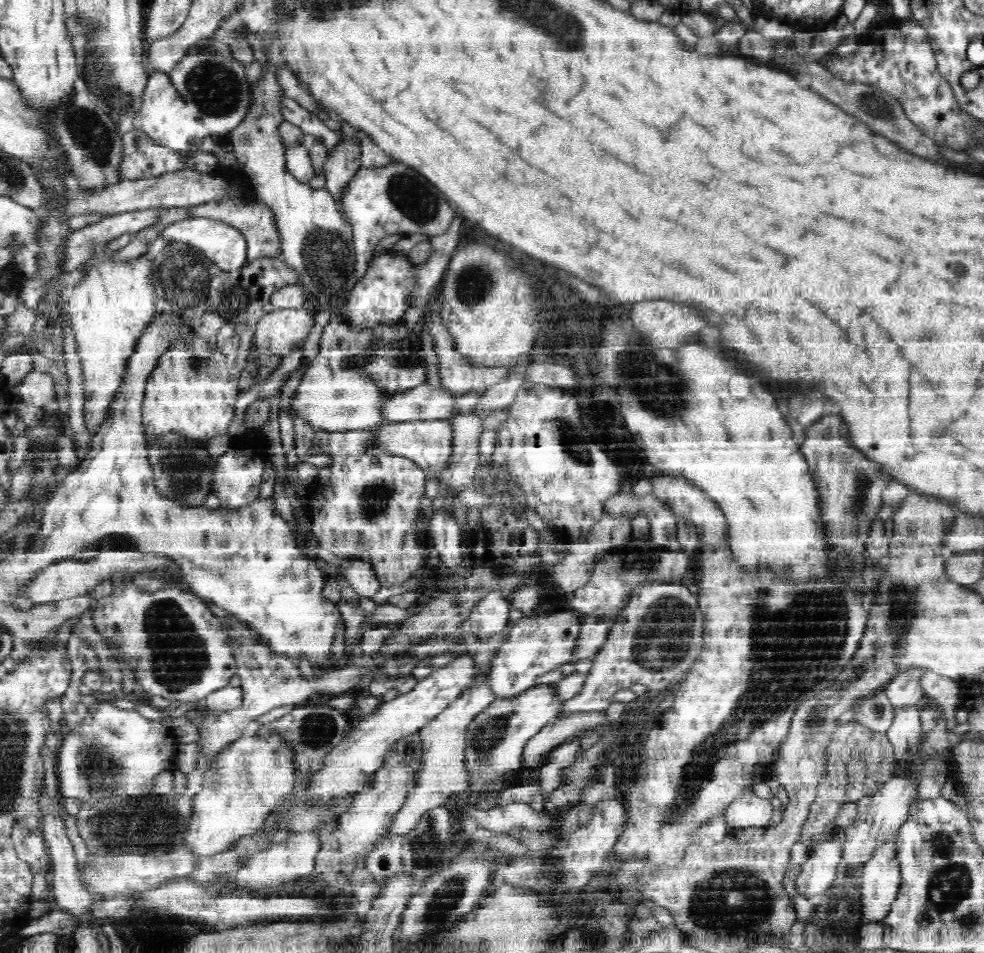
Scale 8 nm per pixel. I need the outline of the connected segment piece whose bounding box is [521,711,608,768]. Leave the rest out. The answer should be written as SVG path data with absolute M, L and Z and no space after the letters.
M601 711L580 712L564 720L546 724L525 742L521 764L528 768L536 767L540 759L549 755L555 746L584 730L594 730L606 722L608 722L606 713Z

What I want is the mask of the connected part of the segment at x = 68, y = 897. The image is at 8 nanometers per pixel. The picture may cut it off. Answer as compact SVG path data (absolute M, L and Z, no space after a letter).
M45 794L42 801L44 816L41 822L40 830L43 832L44 839L46 839L46 846L48 846L49 858L51 862L50 877L52 877L52 889L51 889L51 900L58 902L60 905L74 911L74 913L80 913L82 919L85 920L85 910L89 907L89 902L93 898L93 893L88 892L82 888L82 885L77 881L75 877L76 870L76 859L75 853L71 842L66 837L66 831L62 827L61 818L56 816L51 811L51 806L45 798Z

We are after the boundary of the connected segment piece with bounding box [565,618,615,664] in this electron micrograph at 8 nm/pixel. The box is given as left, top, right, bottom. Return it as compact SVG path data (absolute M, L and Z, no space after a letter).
M585 618L582 619L580 632L575 636L573 647L567 656L566 664L586 660L590 658L601 645L609 628L615 623L615 619L608 623L602 623L600 620Z

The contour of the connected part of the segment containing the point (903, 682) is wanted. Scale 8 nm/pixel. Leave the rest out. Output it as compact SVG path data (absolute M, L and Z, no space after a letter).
M909 669L904 671L904 674L897 674L890 684L882 686L897 712L922 705L927 701L922 688L918 685L918 675L919 669Z

